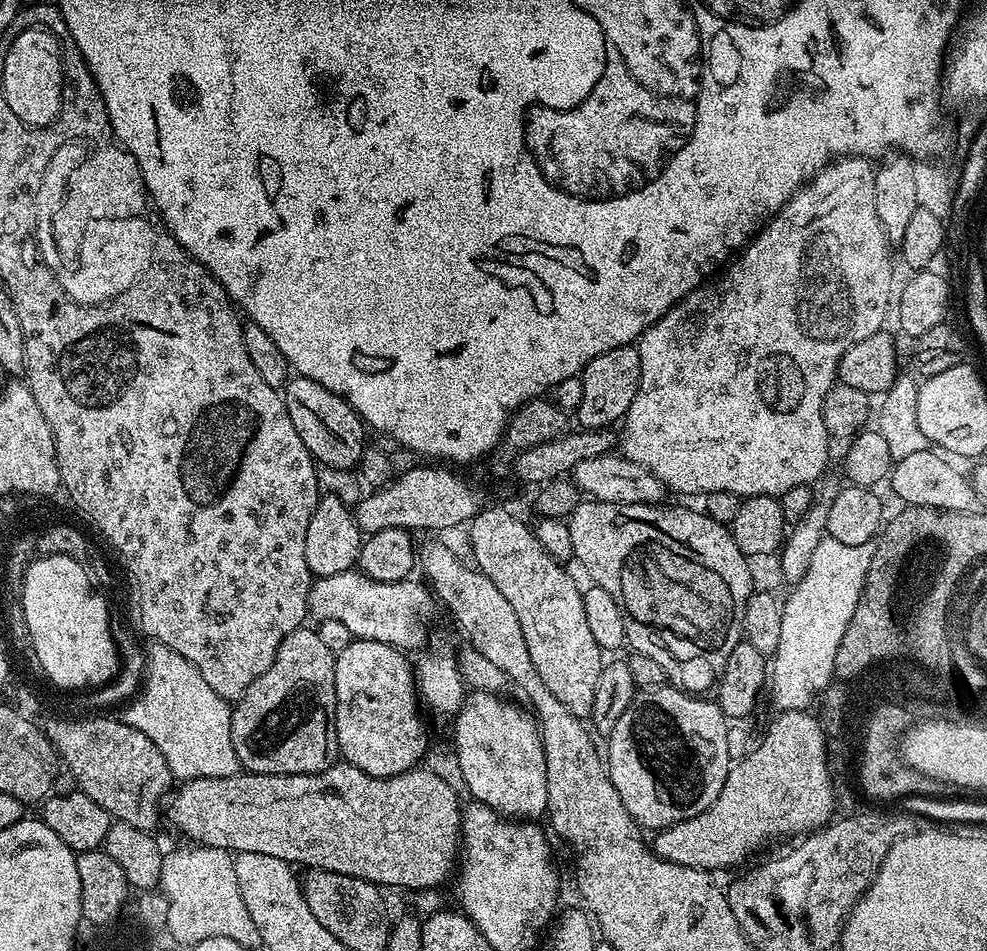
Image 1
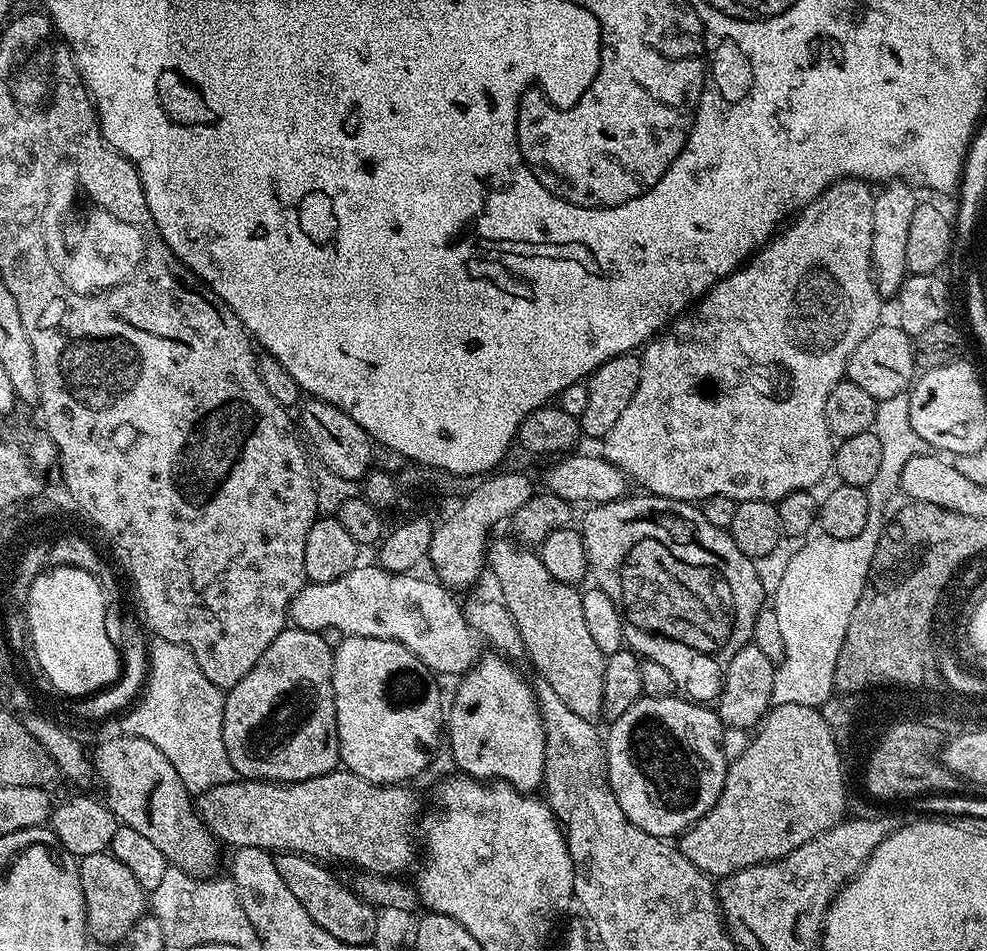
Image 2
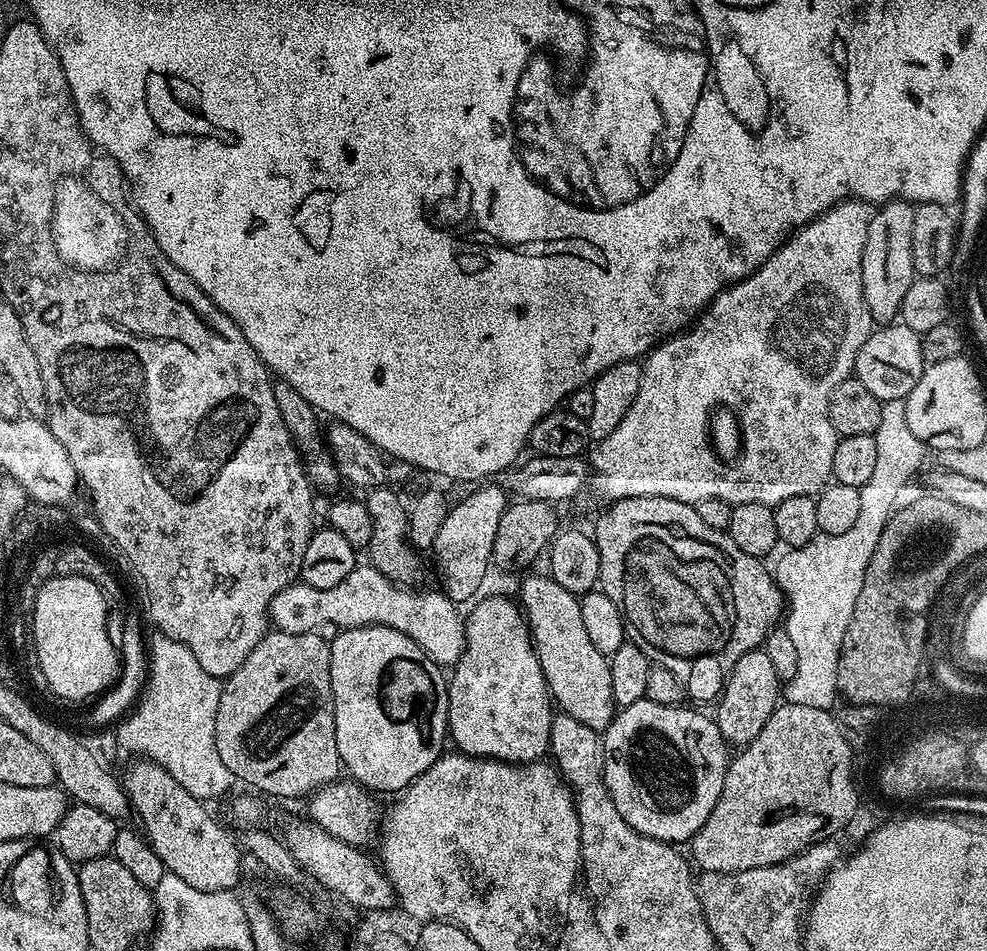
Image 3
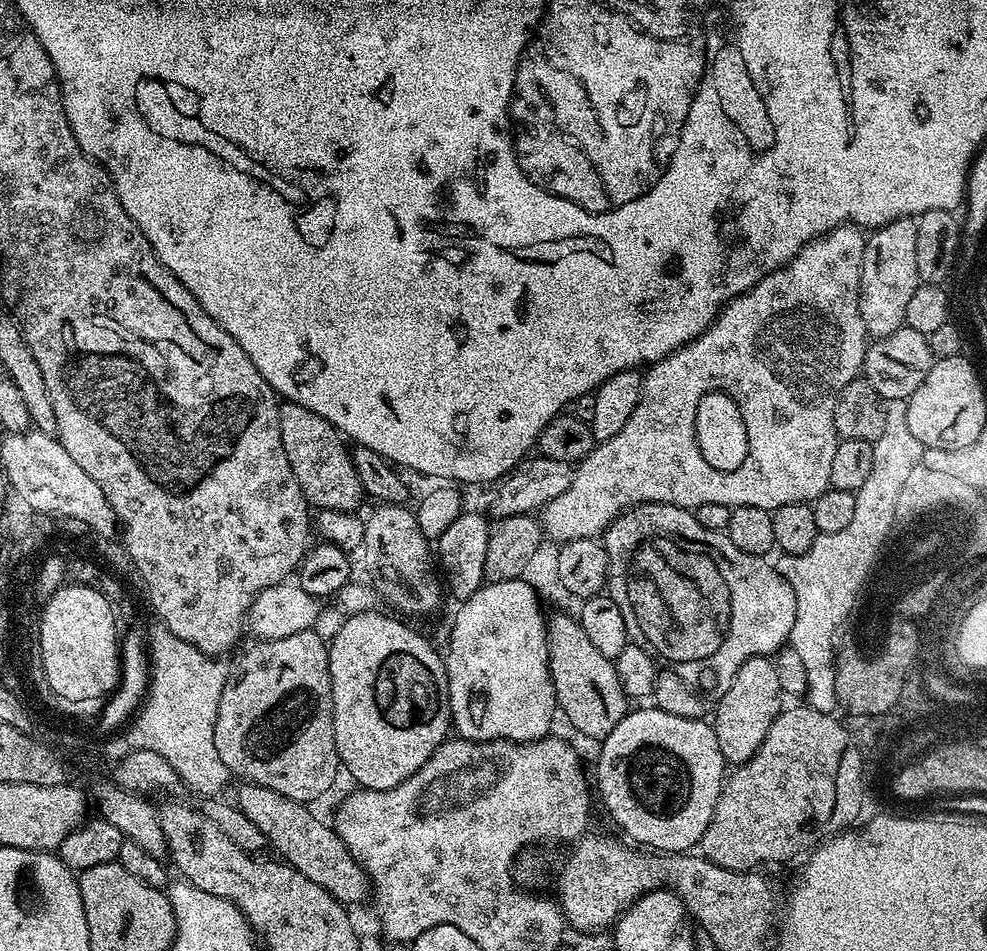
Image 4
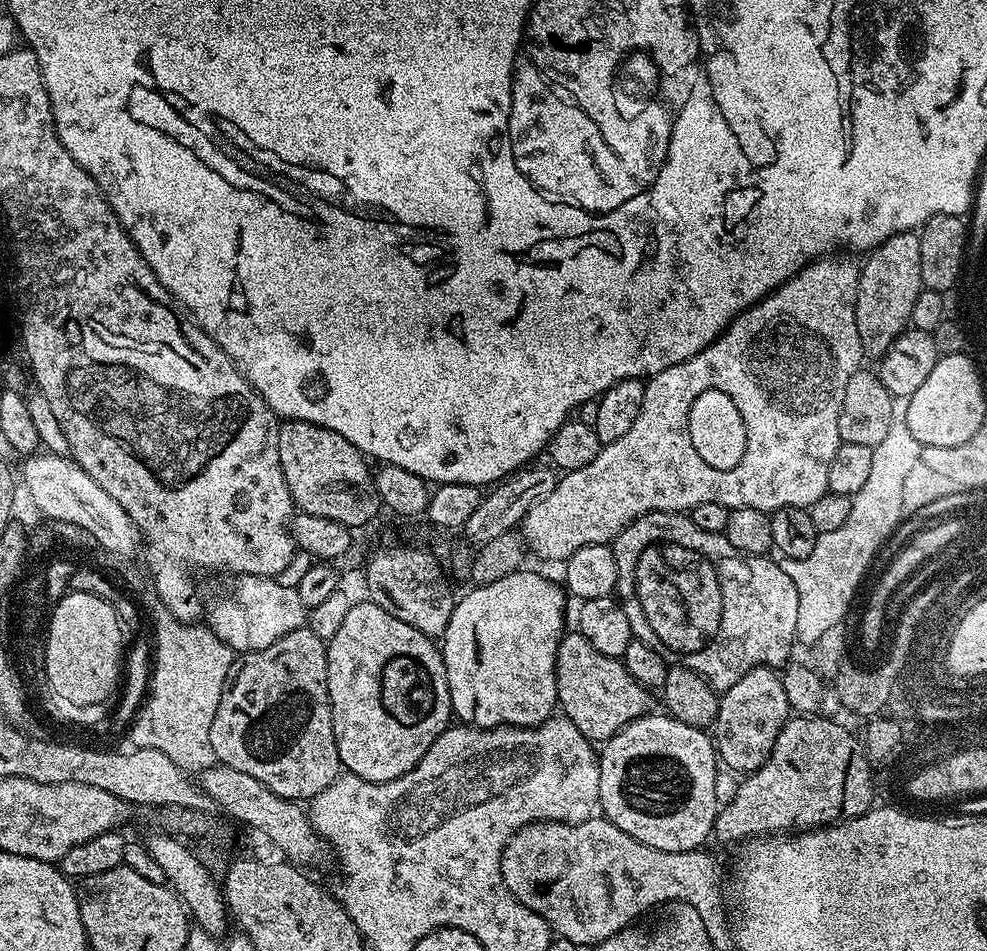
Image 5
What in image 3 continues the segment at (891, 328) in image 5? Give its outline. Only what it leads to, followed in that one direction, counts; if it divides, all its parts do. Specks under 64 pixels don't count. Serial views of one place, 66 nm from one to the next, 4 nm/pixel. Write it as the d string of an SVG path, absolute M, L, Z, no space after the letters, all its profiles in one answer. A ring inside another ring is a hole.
M890 200L868 217L866 246L862 250L862 286L873 321L883 326L899 317L902 298L918 277L914 270L914 214L916 205L907 200Z

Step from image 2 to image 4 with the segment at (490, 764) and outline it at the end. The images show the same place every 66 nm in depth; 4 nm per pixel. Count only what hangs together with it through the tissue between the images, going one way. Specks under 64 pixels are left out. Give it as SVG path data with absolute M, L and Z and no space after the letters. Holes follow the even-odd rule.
M527 579L507 580L506 582L488 582L468 600L459 605L456 621L452 624L452 633L448 636L446 667L448 670L448 711L450 724L455 735L462 740L513 740L519 744L529 744L531 740L543 740L553 731L552 719L558 716L558 705L554 694L554 682L548 665L548 621L546 611L540 605L536 592L527 584Z

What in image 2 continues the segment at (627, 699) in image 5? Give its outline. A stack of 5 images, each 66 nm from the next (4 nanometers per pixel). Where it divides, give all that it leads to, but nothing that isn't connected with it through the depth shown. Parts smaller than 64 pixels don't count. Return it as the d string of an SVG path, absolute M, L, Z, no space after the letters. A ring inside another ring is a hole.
M493 539L487 549L486 564L496 575L499 595L518 626L527 659L532 659L538 675L554 686L558 698L562 698L578 718L595 721L602 710L602 674L606 657L586 631L582 595L573 585L558 582L531 547L512 540Z

